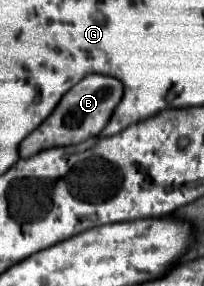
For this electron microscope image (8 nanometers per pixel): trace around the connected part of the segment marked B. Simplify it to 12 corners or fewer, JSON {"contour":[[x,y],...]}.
{"contour":[[86,75],[20,143],[20,157],[82,143],[110,121],[122,83]]}

